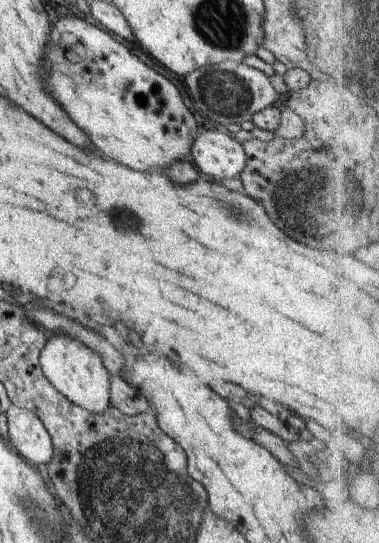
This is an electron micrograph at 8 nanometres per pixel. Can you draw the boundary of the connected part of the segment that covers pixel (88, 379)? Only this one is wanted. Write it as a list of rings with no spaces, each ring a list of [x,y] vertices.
[[[64,333],[53,334],[40,352],[40,366],[46,379],[58,392],[64,394],[74,406],[90,414],[102,414],[110,406],[110,372],[102,364],[100,354],[90,350],[76,338]]]

